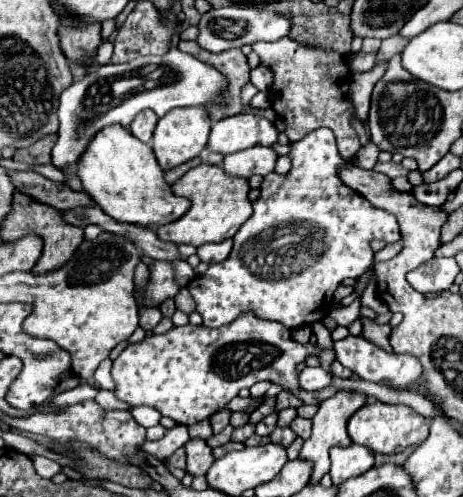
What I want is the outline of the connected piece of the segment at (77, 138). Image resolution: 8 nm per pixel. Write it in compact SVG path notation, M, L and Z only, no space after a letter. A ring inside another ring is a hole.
M175 45L161 57L149 55L133 59L125 65L111 63L97 67L83 75L79 81L71 83L61 93L61 103L57 111L61 125L57 131L57 143L51 149L51 163L57 169L75 171L77 161L89 147L93 135L109 125L129 127L135 115L145 109L151 109L157 117L163 117L175 107L203 107L213 101L223 101L225 97L227 91L223 75L219 75L217 69L201 63L199 59L179 51ZM119 83L125 83L125 89L121 89Z

